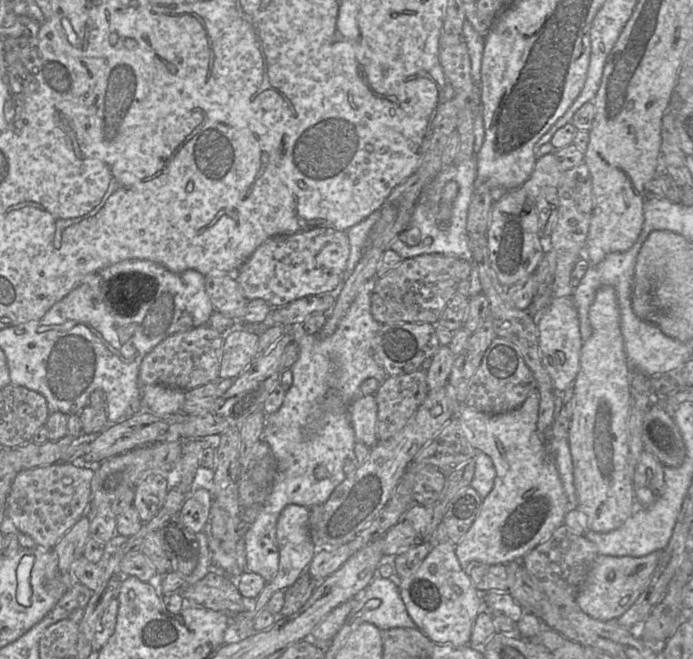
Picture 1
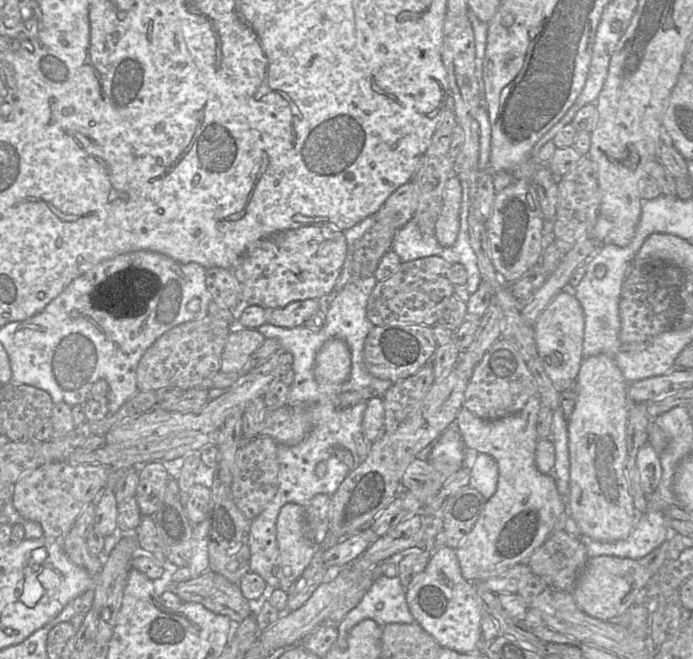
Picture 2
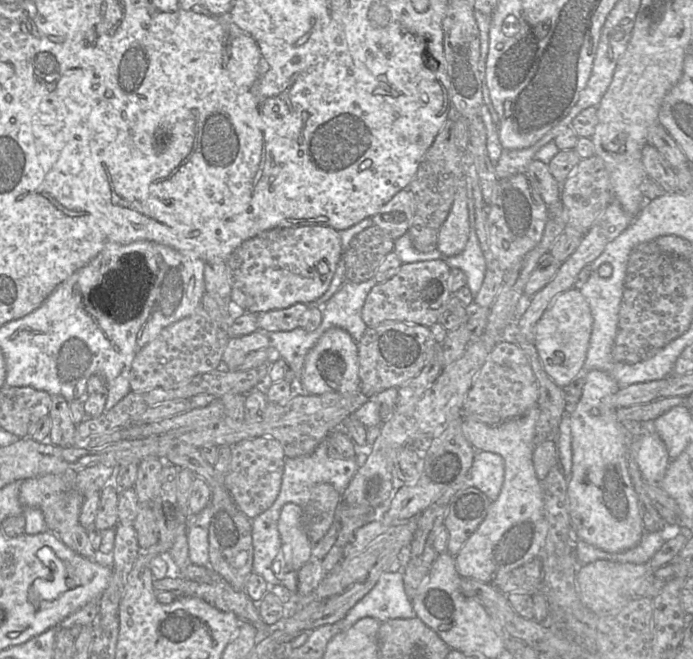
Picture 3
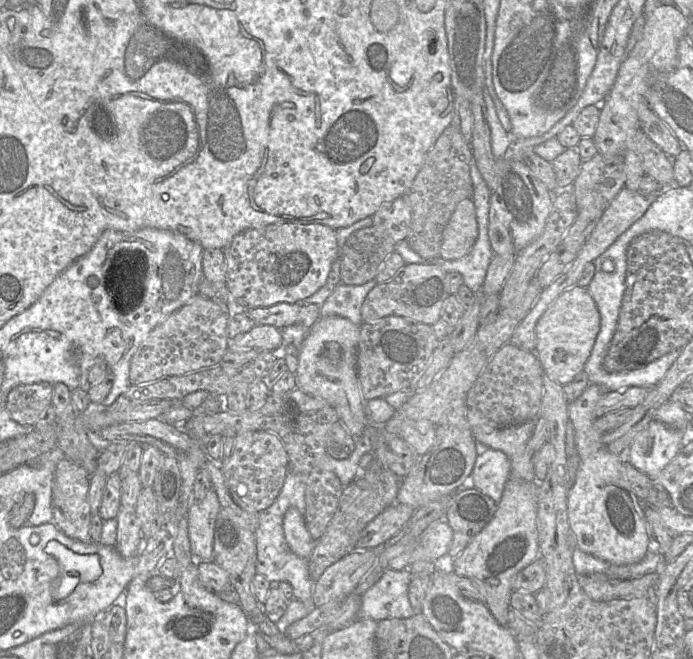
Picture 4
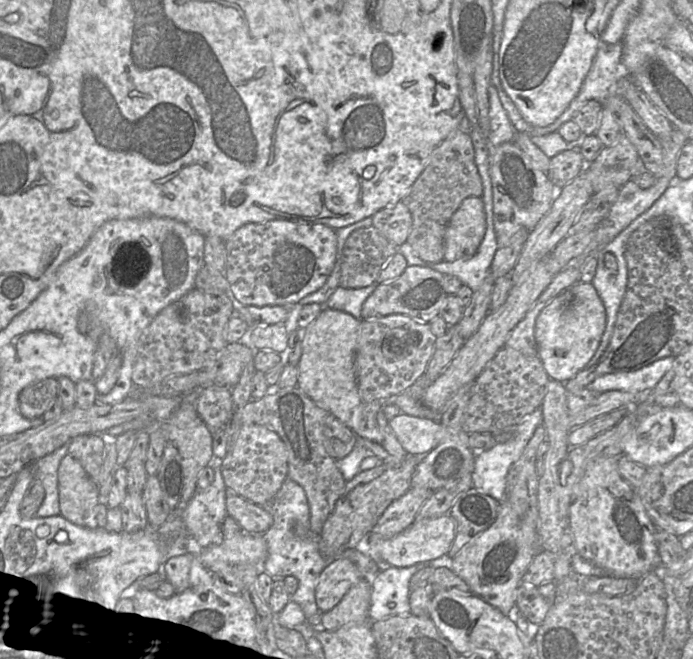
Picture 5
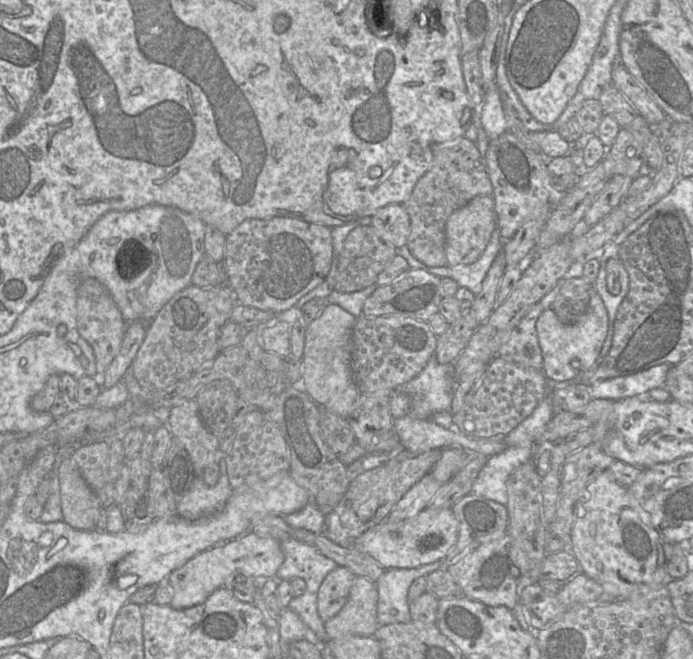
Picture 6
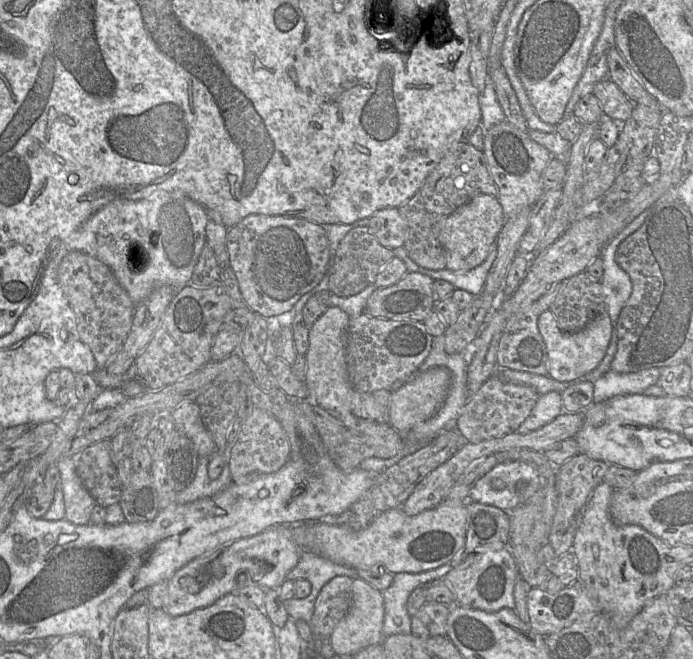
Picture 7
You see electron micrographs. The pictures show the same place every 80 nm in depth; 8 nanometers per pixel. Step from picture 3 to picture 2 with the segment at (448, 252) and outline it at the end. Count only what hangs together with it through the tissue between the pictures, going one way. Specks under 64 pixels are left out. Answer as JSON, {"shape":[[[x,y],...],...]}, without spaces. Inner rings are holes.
{"shape":[[[455,175],[446,182],[443,206],[435,227],[435,237],[443,247],[452,246],[457,239],[461,201],[462,187],[459,178]]]}

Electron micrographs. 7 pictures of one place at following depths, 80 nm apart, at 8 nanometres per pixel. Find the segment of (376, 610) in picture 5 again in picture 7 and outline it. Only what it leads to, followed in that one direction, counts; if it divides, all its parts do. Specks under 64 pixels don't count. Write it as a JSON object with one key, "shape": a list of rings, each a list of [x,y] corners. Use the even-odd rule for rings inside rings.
{"shape":[[[444,564],[436,569],[421,573],[397,573],[393,576],[392,584],[382,592],[384,600],[384,622],[383,636],[388,637],[394,634],[411,634],[411,616],[407,610],[407,601],[412,591],[424,586],[433,580],[442,579],[452,569],[451,564]]]}

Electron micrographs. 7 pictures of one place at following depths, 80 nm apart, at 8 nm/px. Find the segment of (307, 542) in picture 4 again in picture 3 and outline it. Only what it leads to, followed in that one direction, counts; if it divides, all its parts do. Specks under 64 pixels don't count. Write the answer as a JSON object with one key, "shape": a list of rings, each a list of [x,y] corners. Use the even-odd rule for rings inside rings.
{"shape":[[[294,503],[285,504],[278,530],[283,558],[287,566],[298,572],[309,560],[314,546],[305,530],[303,509]]]}

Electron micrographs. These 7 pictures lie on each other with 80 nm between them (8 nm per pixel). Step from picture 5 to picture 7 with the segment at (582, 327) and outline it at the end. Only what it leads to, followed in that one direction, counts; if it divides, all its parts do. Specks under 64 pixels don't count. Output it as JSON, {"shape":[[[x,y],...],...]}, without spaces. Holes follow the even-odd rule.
{"shape":[[[549,309],[540,314],[537,325],[547,349],[548,376],[559,382],[575,382],[596,368],[605,356],[612,334],[612,324],[607,310],[576,333],[561,331]]]}

